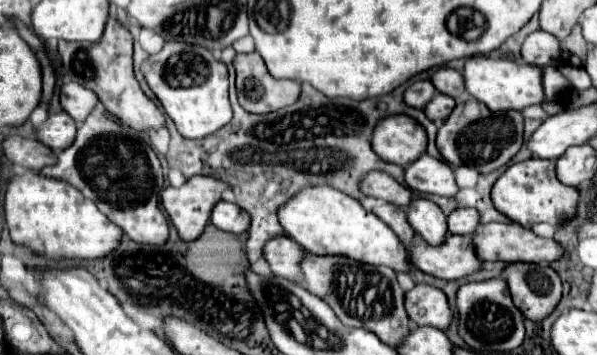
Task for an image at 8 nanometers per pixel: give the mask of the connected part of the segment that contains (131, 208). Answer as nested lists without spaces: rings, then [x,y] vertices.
[[[88,115],[86,121],[78,125],[74,143],[56,157],[58,161],[44,167],[42,175],[50,175],[78,187],[136,243],[162,245],[168,239],[168,223],[158,207],[158,193],[164,187],[160,159],[140,139],[138,131],[122,125],[118,119],[114,121],[112,117]]]

